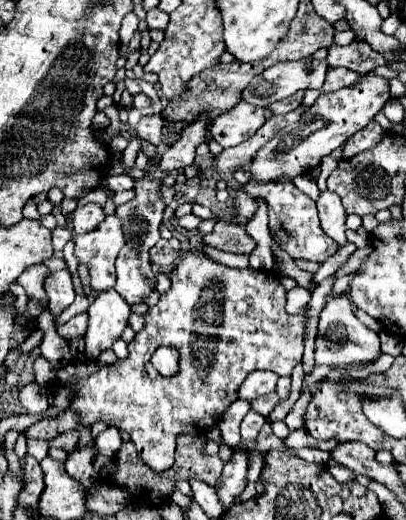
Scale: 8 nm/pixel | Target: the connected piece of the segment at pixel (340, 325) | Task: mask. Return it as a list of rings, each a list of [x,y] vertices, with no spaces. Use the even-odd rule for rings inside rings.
[[[347,295],[333,297],[329,305],[321,311],[319,317],[319,333],[315,339],[315,361],[317,365],[333,365],[333,363],[373,363],[381,355],[379,351],[379,335],[367,329],[353,313],[353,305]]]

